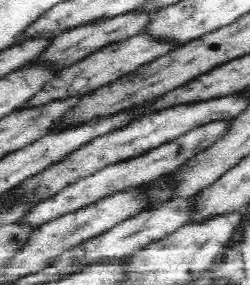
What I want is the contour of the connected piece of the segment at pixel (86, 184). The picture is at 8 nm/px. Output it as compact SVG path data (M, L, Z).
M213 121L206 125L198 126L197 128L189 130L185 134L158 146L157 148L148 150L142 155L110 164L101 170L95 171L95 174L84 176L75 182L69 183L63 187L58 193L53 196L41 200L37 205L33 206L25 218L21 218L19 223L27 223L31 225L41 226L54 218L59 218L64 214L75 212L83 206L87 206L92 202L97 202L101 198L111 196L114 192L121 192L133 187L142 187L149 184L151 181L156 181L162 175L166 176L168 173L174 172L179 166L183 166L189 158L193 158L195 154L199 154L201 150L209 148L211 144L215 144L221 136L227 134L229 123L227 121Z

